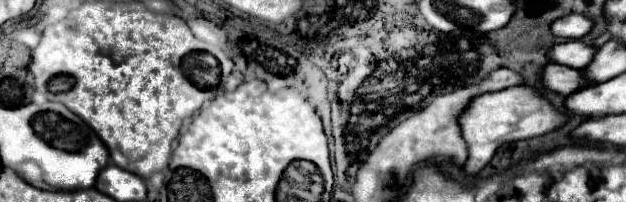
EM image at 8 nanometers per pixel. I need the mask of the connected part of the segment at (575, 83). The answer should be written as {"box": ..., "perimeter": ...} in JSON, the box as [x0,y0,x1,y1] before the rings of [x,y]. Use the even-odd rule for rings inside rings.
{"box":[540,63,584,95],"perimeter":[[[548,63],[542,67],[540,71],[540,81],[544,83],[546,89],[562,93],[562,95],[570,95],[574,91],[578,91],[580,87],[584,87],[584,81],[578,73],[578,69],[570,69],[558,63]]]}

